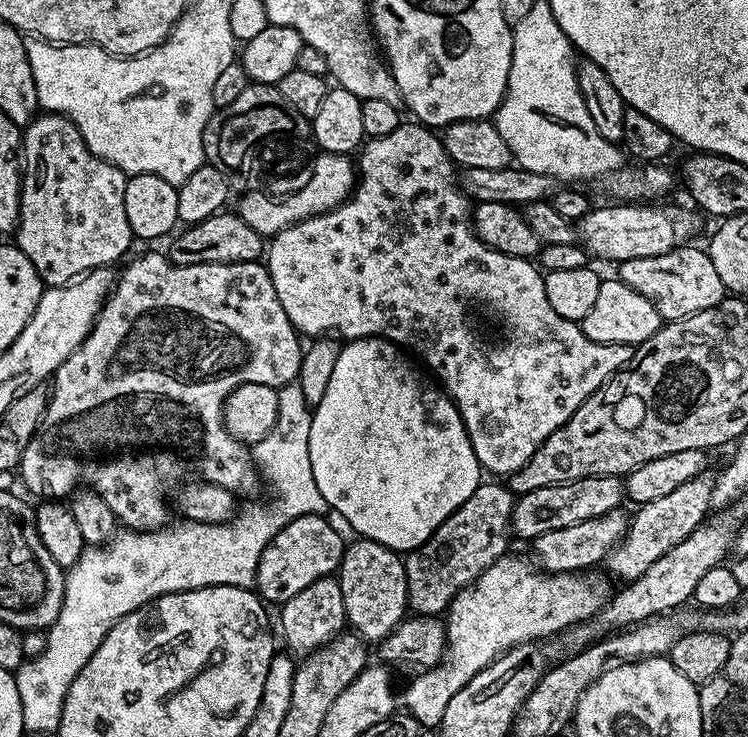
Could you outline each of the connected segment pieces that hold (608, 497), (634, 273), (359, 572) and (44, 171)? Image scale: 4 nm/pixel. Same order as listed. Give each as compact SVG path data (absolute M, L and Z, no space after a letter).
M591 476L572 480L569 484L542 486L542 490L530 490L524 496L516 496L512 505L513 533L528 542L550 530L562 530L562 526L574 526L586 522L586 518L598 518L610 514L610 510L625 503L624 480L619 476Z
M685 246L666 254L654 254L648 258L630 258L619 261L618 279L630 290L638 290L642 298L650 298L654 310L665 321L681 320L695 312L718 306L726 298L726 289L711 258L703 247Z
M356 538L344 549L338 579L347 623L351 631L365 642L384 640L405 619L409 611L408 591L404 561L399 551L373 540Z
M40 114L23 129L20 217L14 244L30 258L45 285L71 284L84 273L115 265L115 260L123 261L129 255L128 247L134 244L134 237L130 222L126 222L125 190L126 173L95 156L72 120L55 114Z

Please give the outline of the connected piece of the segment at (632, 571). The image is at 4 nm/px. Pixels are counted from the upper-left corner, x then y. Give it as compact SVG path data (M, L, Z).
M711 475L695 476L685 485L678 486L678 490L666 494L666 498L639 505L635 509L636 516L634 512L631 517L624 539L606 557L607 571L613 577L621 576L624 582L637 580L642 574L646 574L646 570L650 570L650 566L654 566L654 562L658 562L662 554L678 546L678 542L682 542L698 525L704 523L712 508L713 485Z

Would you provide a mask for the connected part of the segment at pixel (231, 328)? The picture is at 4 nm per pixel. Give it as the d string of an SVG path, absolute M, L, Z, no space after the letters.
M148 252L137 260L131 260L129 259L123 265L125 266L124 273L121 271L117 275L116 283L112 285L112 290L108 293L108 298L100 309L100 314L96 317L96 324L90 330L90 334L80 343L78 350L74 350L74 354L70 354L70 358L66 358L66 362L58 366L55 376L51 377L52 388L50 387L48 409L44 412L44 417L40 419L36 433L30 438L26 450L20 456L18 473L20 472L21 482L34 495L40 496L36 498L44 500L63 501L71 497L72 493L77 491L79 484L76 483L81 480L84 483L81 485L98 493L102 502L110 506L117 521L125 529L133 532L154 532L169 523L170 493L193 478L205 480L211 484L221 484L234 494L251 490L252 483L258 480L257 473L254 471L252 453L249 445L235 440L225 430L224 403L229 394L238 390L238 386L261 384L279 390L284 385L293 383L300 374L302 343L300 344L301 337L290 322L290 318L286 318L286 310L282 310L282 302L278 302L274 282L263 263L251 260L237 264L178 266L173 264L165 253L163 256L160 252Z

